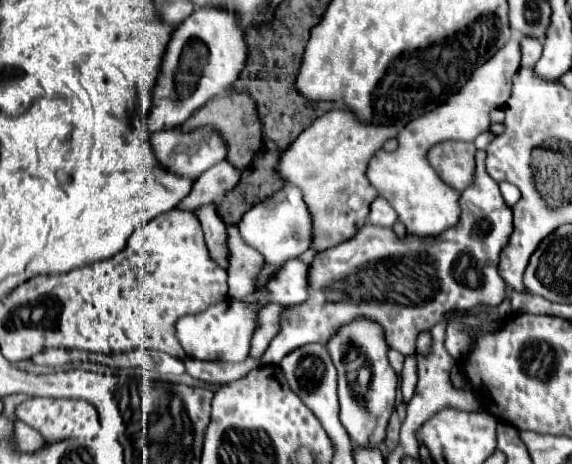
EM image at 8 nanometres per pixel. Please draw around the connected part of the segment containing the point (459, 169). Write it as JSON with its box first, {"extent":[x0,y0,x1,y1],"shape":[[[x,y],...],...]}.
{"extent":[428,141,474,193],"shape":[[[442,141],[428,151],[428,161],[444,183],[462,193],[474,183],[474,153],[474,143]]]}

